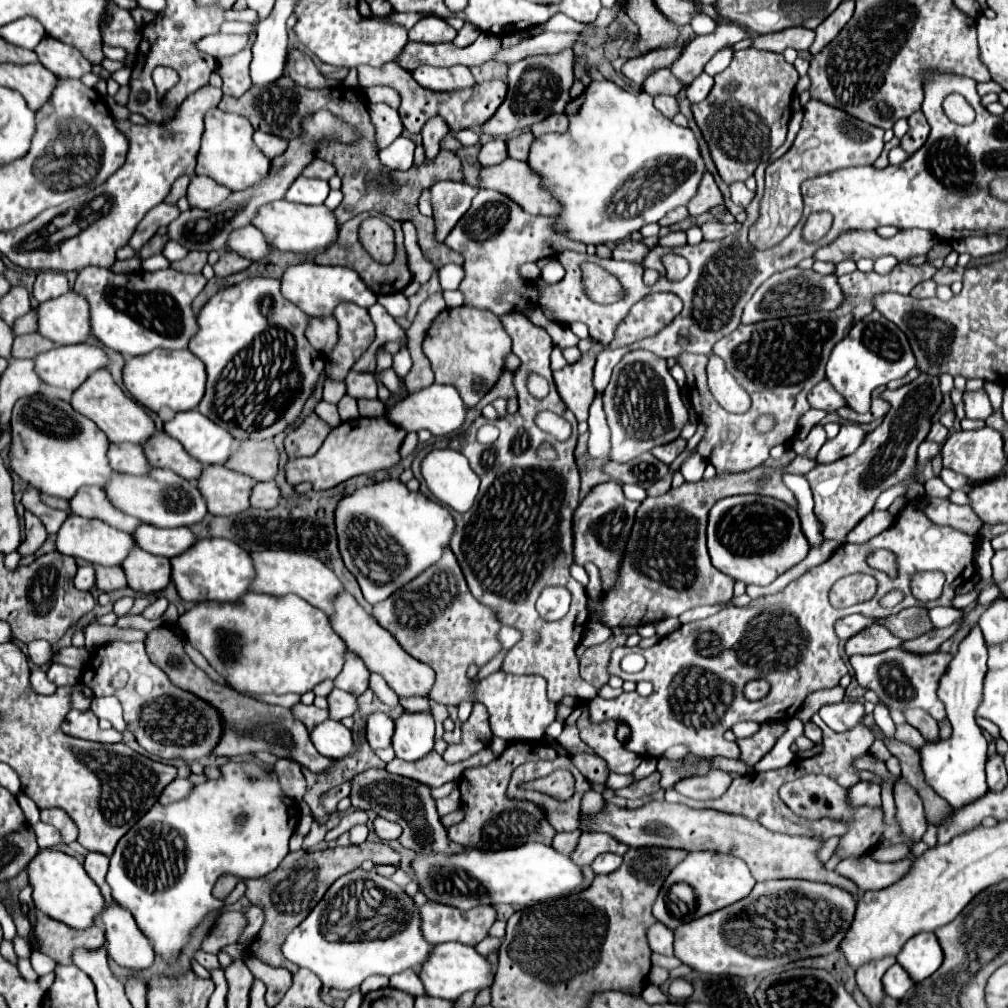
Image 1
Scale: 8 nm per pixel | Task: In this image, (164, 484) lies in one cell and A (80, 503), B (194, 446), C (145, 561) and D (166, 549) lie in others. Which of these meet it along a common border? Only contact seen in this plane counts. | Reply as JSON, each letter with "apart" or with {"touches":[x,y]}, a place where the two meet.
{"A":{"touches":[119,507]},"B":"apart","C":"apart","D":{"touches":[165,527]}}

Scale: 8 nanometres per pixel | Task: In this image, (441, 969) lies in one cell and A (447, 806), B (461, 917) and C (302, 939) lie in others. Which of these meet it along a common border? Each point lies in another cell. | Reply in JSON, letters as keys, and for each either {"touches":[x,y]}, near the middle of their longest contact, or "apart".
{"A":"apart","B":{"touches":[456,941]},"C":{"touches":[428,958]}}

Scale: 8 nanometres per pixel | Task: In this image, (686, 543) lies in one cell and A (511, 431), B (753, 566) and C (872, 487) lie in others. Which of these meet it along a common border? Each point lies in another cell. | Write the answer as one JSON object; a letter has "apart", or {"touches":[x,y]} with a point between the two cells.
{"A":{"touches":[588,608]},"B":{"touches":[708,518]},"C":{"touches":[811,469]}}

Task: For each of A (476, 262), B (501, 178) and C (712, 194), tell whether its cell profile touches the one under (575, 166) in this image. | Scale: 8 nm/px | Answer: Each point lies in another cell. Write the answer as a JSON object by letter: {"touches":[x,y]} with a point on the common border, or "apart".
{"A":{"touches":[564,232]},"B":{"touches":[545,187]},"C":{"touches":[697,189]}}

